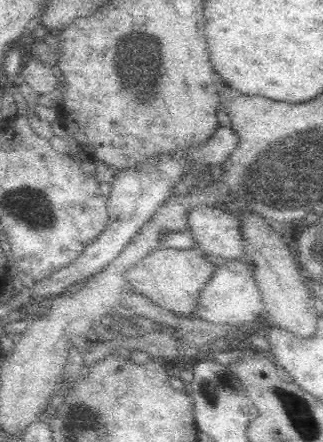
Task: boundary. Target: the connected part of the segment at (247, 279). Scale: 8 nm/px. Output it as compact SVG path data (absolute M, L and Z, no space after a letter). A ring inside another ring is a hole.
M222 258L219 270L216 270L207 284L207 290L202 290L203 310L201 317L207 321L219 321L221 323L239 323L241 320L253 320L257 318L265 306L263 298L259 294L259 286L250 264L242 259Z

